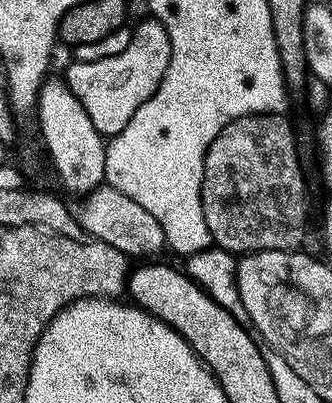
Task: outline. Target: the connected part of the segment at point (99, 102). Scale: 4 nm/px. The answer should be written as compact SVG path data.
M147 19L132 29L130 48L114 59L102 59L98 63L73 64L72 74L66 77L66 84L73 95L82 103L86 115L105 139L116 137L138 115L138 111L162 87L166 71L170 71L172 44L166 27L155 19Z

